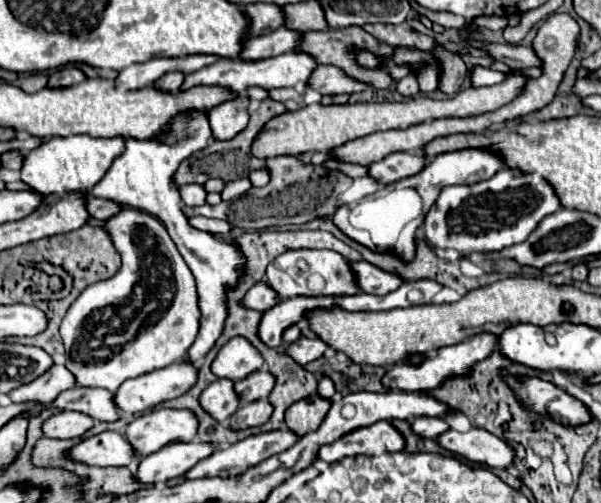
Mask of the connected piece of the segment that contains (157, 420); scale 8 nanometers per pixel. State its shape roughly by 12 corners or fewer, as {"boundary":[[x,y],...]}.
{"boundary":[[157,409],[129,423],[139,457],[171,441],[195,441],[189,409]]}

